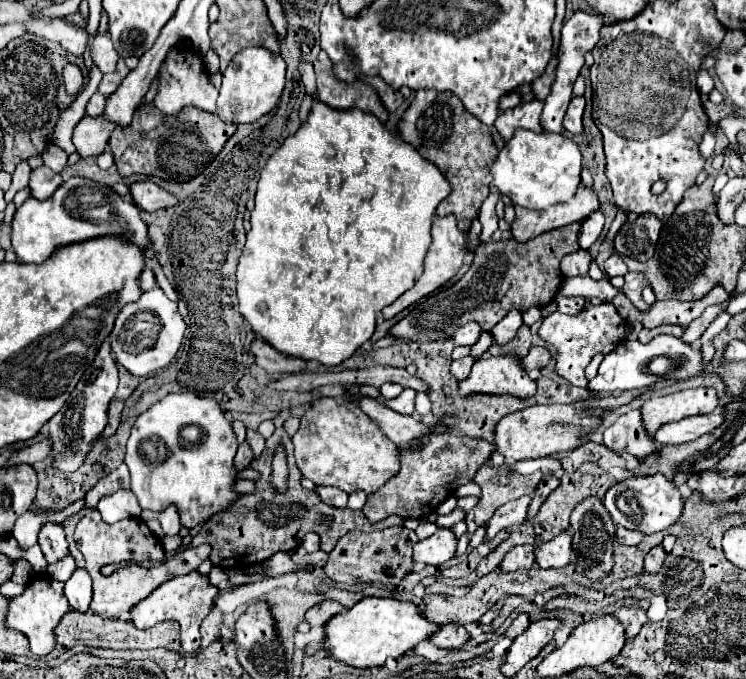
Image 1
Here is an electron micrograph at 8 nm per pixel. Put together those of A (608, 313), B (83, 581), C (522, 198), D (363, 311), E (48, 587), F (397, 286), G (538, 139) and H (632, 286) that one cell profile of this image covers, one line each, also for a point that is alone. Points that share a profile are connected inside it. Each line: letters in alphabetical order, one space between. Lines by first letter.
A
B
C G
D F
E
H

